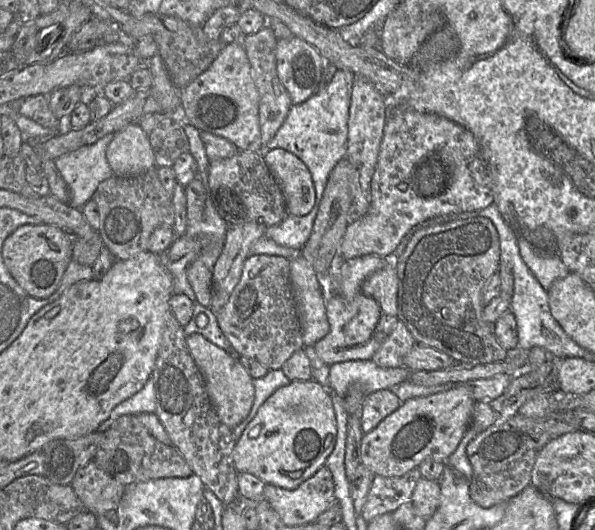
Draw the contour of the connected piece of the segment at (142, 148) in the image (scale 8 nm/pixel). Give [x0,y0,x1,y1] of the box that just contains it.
[106,123,156,177]

